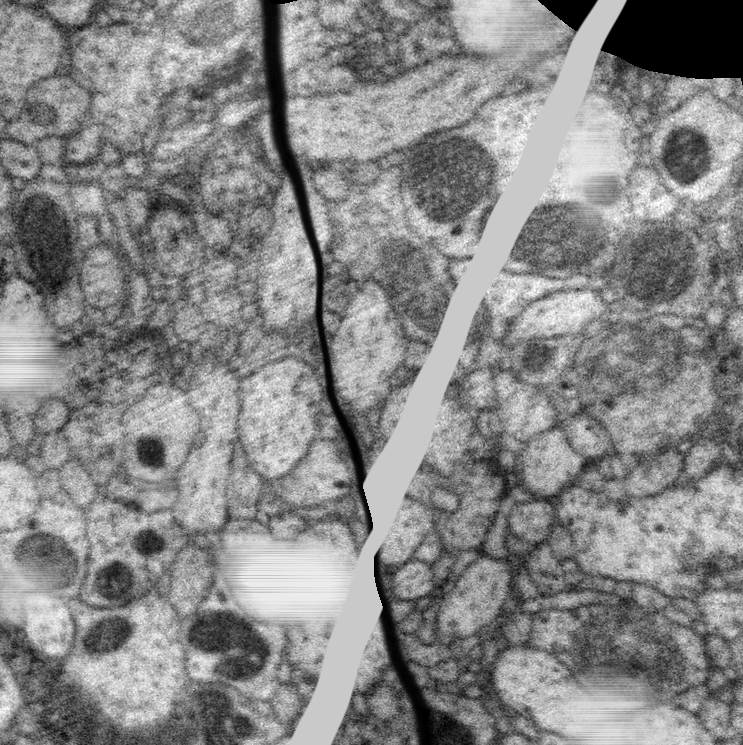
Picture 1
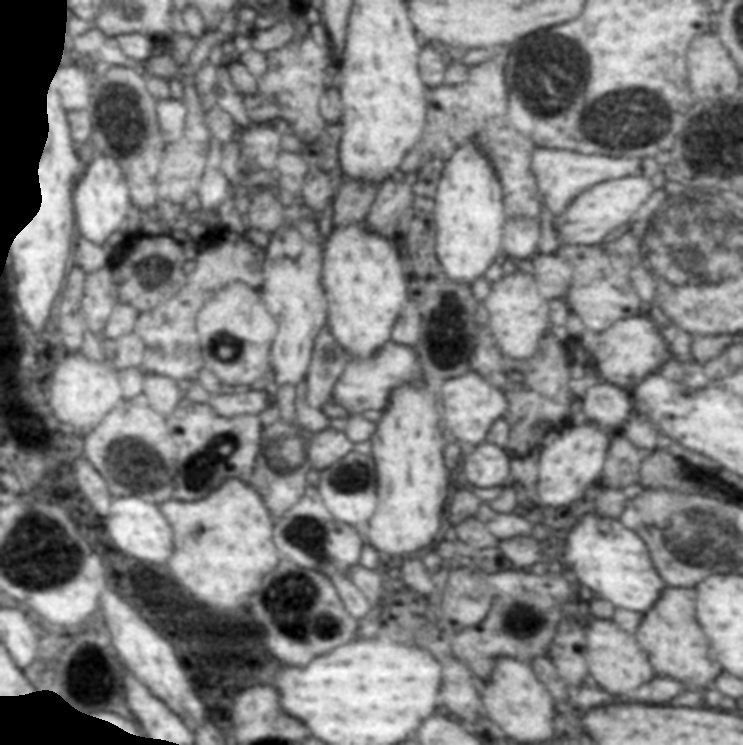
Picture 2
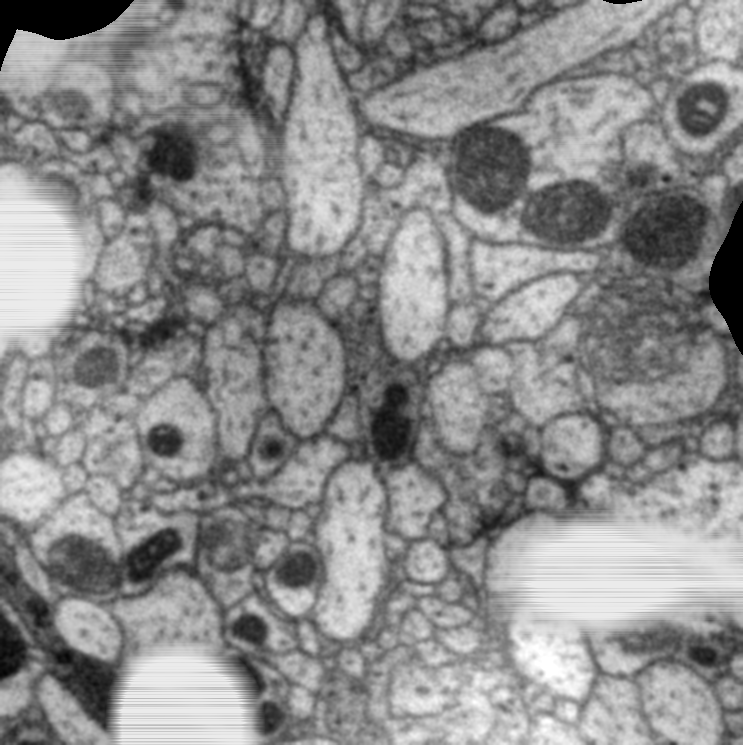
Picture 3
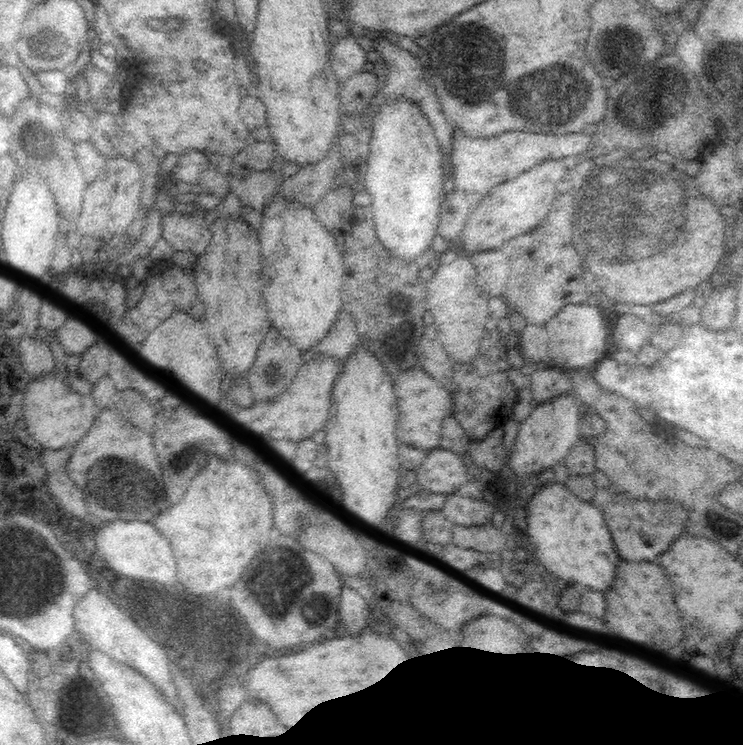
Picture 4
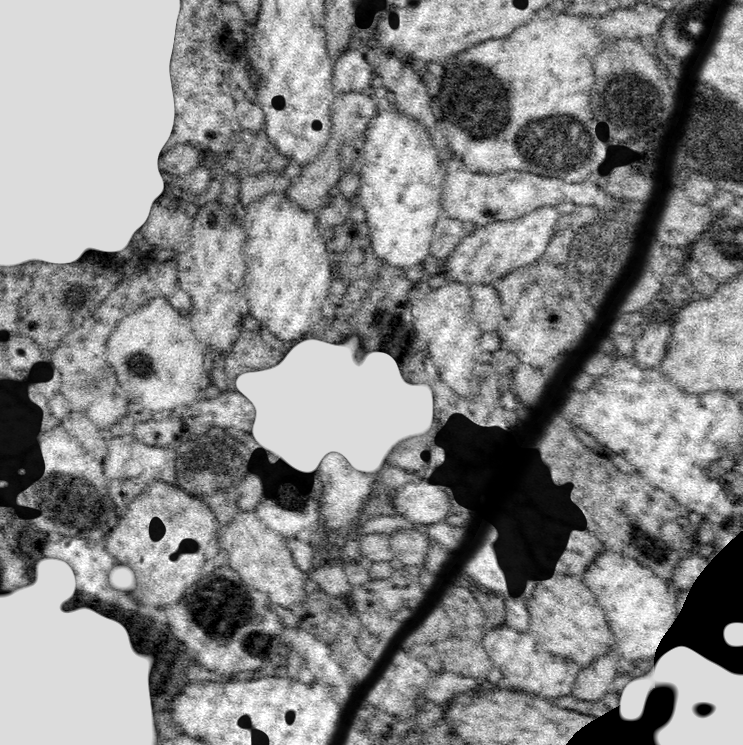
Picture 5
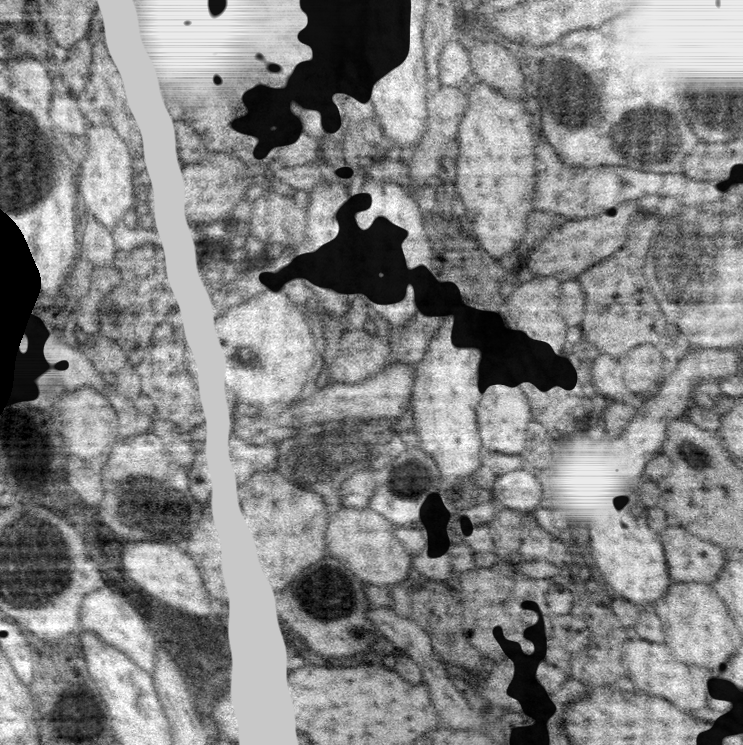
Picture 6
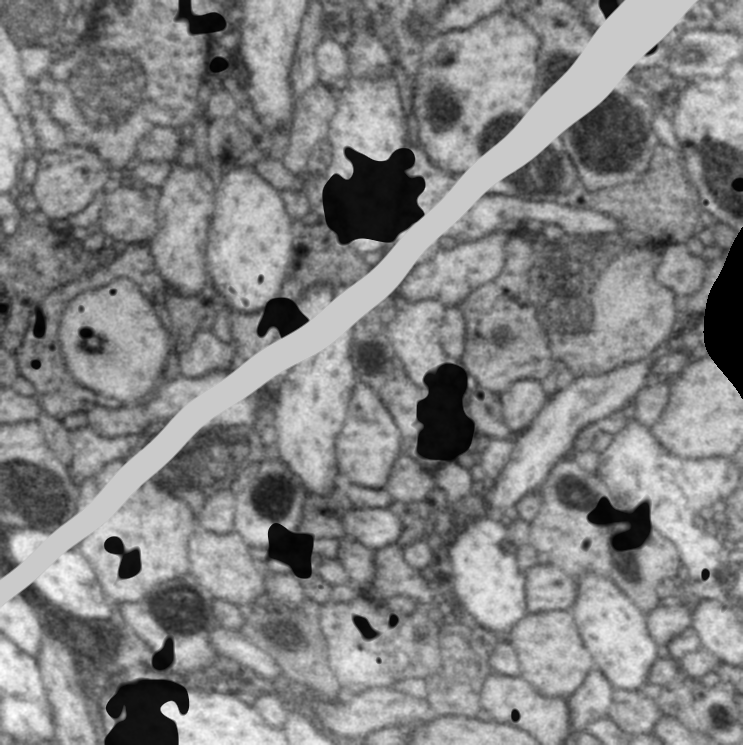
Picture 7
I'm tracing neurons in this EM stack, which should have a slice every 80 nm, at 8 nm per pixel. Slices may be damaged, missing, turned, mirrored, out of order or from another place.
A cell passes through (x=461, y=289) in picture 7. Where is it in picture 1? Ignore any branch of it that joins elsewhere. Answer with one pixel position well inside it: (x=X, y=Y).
(x=570, y=312)

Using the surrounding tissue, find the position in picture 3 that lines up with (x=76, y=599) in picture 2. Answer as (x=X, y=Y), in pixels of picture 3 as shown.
(x=20, y=696)

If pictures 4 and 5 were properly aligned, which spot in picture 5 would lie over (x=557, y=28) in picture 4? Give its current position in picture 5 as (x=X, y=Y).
(x=568, y=76)

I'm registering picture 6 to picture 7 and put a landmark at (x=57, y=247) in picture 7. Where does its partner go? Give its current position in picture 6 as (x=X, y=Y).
(x=201, y=257)

